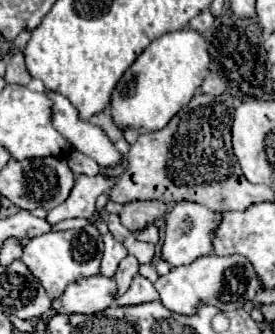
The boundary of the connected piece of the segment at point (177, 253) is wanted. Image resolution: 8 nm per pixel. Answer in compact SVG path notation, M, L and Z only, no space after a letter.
M178 202L166 216L166 236L160 248L162 260L166 260L172 268L192 264L196 258L212 254L212 238L214 228L218 226L218 214L212 210L194 204L194 202Z

